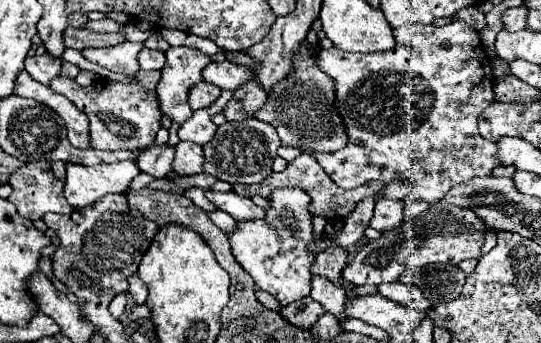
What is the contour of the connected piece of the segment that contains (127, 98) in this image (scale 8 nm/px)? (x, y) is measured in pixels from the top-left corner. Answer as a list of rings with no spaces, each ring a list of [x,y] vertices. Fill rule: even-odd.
[[[143,73],[139,83],[115,83],[109,79],[97,79],[89,87],[77,85],[71,77],[57,77],[49,87],[77,105],[89,117],[89,143],[91,149],[115,151],[148,147],[155,141],[157,131],[161,129],[161,109],[155,95],[159,75]],[[111,101],[111,103],[105,103]]]

